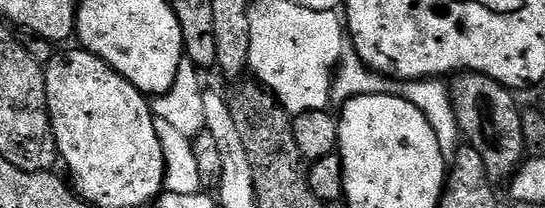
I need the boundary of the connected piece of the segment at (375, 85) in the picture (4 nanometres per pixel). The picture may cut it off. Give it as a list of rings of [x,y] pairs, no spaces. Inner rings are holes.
[[[352,50],[343,51],[342,58],[334,70],[334,79],[330,82],[331,105],[341,106],[361,96],[385,96],[387,93],[412,102],[412,106],[416,106],[420,114],[428,118],[428,126],[432,126],[432,130],[436,133],[436,142],[440,142],[440,150],[447,158],[453,157],[460,147],[460,133],[456,114],[452,110],[450,89],[441,79],[403,81],[391,79],[389,76],[382,76],[372,71]]]

